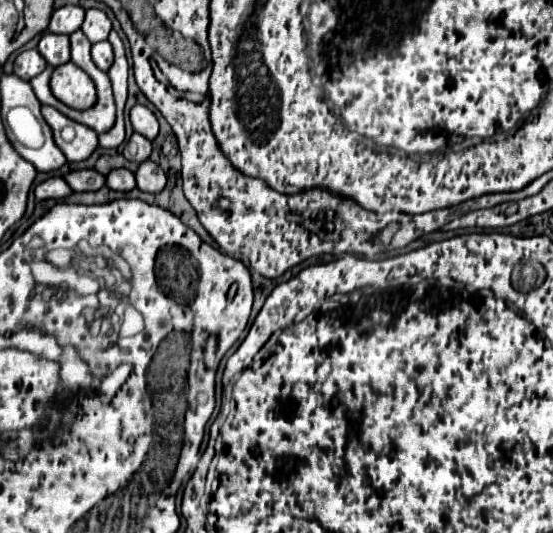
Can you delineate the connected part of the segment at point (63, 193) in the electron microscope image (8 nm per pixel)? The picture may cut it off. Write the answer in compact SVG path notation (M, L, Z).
M49 177L47 181L43 181L41 185L35 187L35 197L39 201L45 201L45 199L65 199L71 193L73 193L71 187L61 177Z

